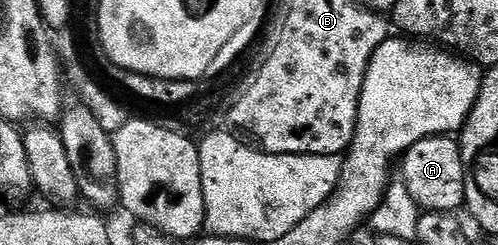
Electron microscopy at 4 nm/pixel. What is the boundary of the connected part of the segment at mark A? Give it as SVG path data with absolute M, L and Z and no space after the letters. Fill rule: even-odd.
M453 135L424 137L405 151L400 163L401 183L406 185L408 194L412 194L419 209L428 212L454 212L465 205L466 167L462 161L459 141Z

